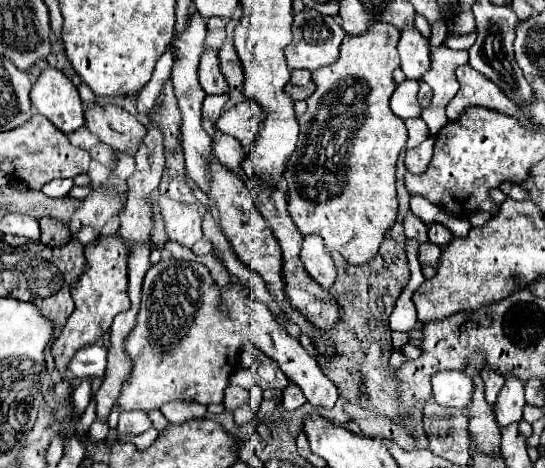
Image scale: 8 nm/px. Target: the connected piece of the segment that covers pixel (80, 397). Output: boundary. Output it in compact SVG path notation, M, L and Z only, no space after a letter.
M82 380L82 384L74 390L74 394L72 394L72 402L74 402L74 414L76 416L82 416L84 414L84 410L86 410L86 406L88 406L88 402L90 402L90 384L88 384L88 380Z

